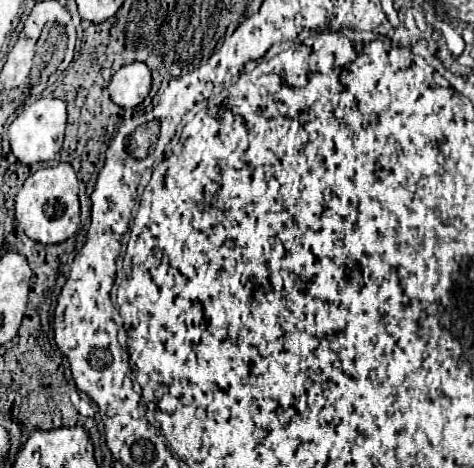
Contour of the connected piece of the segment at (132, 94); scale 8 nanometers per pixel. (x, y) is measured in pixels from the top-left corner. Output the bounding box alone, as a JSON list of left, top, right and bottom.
[109,62,151,108]

